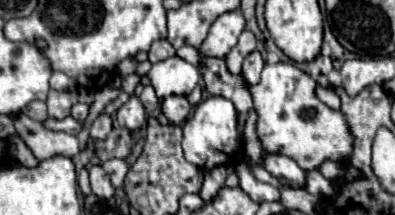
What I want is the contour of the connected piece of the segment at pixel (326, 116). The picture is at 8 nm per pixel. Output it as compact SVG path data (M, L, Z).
M290 62L266 64L262 80L250 86L254 108L258 112L258 138L264 152L292 158L304 172L318 170L326 160L350 160L354 136L340 110L328 108L316 96L316 80Z

